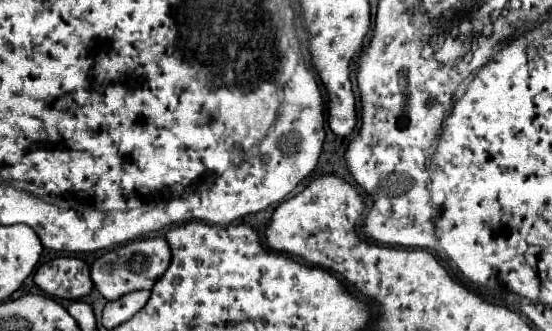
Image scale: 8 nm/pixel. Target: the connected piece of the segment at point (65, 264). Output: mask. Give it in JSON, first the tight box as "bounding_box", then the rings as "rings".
{"bounding_box":[33,258,93,300],"rings":[[[55,258],[35,272],[33,282],[49,296],[79,300],[93,290],[89,266],[79,258]]]}

